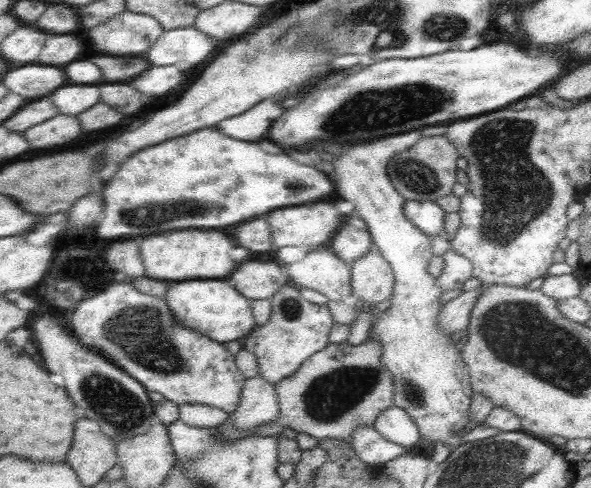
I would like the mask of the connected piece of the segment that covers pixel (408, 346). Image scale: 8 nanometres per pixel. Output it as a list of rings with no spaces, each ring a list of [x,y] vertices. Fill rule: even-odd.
[[[408,131],[400,135],[385,136],[382,139],[368,141],[368,143],[352,143],[352,145],[342,146],[342,151],[338,156],[332,156],[331,179],[334,185],[334,192],[344,201],[354,203],[352,213],[358,216],[368,229],[370,234],[371,247],[374,247],[382,259],[390,265],[393,273],[393,286],[389,295],[390,304],[388,308],[372,322],[368,339],[374,339],[380,343],[380,363],[382,367],[390,373],[394,394],[392,394],[391,406],[400,409],[417,427],[420,440],[429,441],[435,448],[447,450],[452,445],[456,445],[463,437],[463,427],[469,421],[469,406],[472,391],[470,391],[470,378],[466,364],[460,358],[458,344],[452,344],[450,335],[444,334],[442,330],[436,328],[436,315],[442,307],[438,302],[441,292],[436,284],[435,277],[426,272],[428,261],[433,256],[430,252],[430,238],[422,231],[419,231],[402,212],[402,205],[405,199],[394,189],[388,175],[386,175],[385,165],[395,154],[410,145],[414,145],[420,137],[420,131]]]

